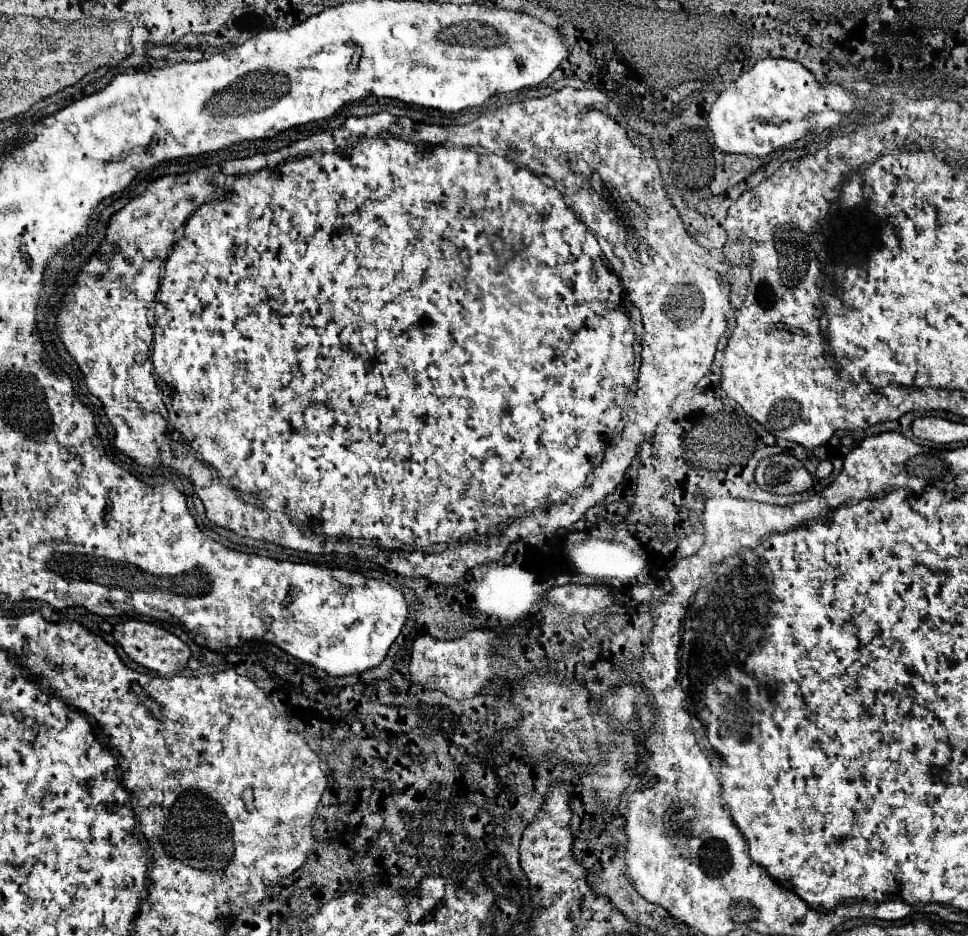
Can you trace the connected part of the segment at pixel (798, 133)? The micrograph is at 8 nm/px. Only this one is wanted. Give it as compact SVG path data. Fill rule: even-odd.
M765 58L755 62L755 66L741 74L735 82L727 86L713 104L711 112L707 114L707 126L713 134L715 146L725 154L755 154L767 156L777 148L785 148L809 132L823 132L843 120L843 114L855 108L855 96L837 84L819 84L815 76L801 66L799 62L791 62L785 58Z

